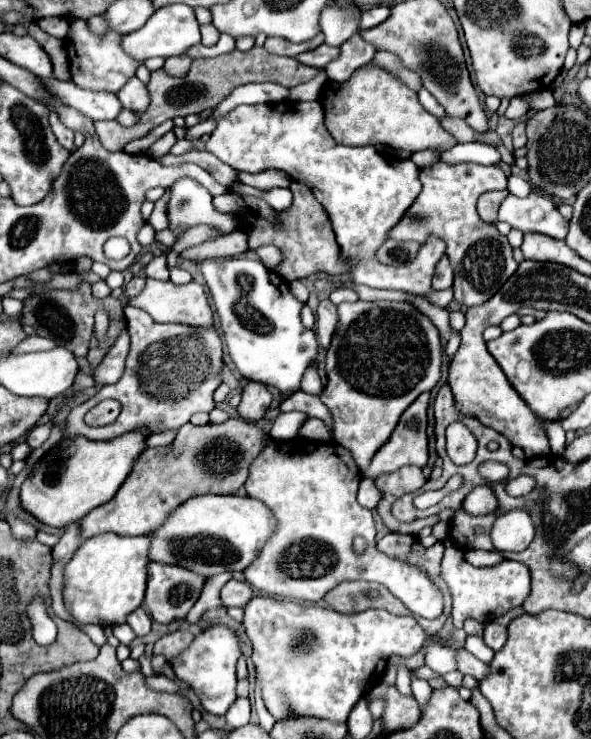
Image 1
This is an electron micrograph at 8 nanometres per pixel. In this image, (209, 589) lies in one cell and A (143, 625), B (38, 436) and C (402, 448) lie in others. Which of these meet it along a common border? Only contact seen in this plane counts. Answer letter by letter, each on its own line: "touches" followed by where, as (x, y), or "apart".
A: apart
B: apart
C: apart

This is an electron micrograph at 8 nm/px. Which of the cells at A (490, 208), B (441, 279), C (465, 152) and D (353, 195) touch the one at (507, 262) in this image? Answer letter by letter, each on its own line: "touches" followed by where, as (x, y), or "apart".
A: touches (478, 212)
B: touches (451, 268)
C: touches (468, 162)
D: touches (410, 204)

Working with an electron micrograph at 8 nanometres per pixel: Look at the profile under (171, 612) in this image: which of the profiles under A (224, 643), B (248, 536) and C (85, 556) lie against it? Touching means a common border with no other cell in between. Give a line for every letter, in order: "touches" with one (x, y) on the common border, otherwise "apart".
A: apart
B: touches (180, 567)
C: touches (145, 584)

